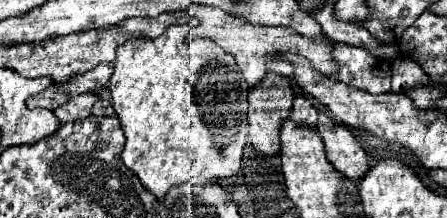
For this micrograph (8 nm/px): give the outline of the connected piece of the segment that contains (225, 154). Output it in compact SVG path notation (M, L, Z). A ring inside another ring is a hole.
M187 23L187 25L169 25L163 31L163 35L157 37L157 39L147 39L147 37L129 39L123 47L119 47L117 59L115 59L115 69L113 69L113 75L109 79L111 103L115 107L115 115L121 119L121 127L123 127L125 137L127 137L125 149L121 153L121 159L157 199L163 199L163 195L169 191L169 187L177 185L177 183L209 183L209 181L217 181L221 177L233 177L241 167L241 155L243 155L245 137L247 137L247 131L249 131L249 125L247 125L247 93L249 93L249 85L241 77L241 69L235 65L235 59L229 57L223 49L219 49L219 45L213 43L211 39L193 37L193 41L187 43L189 33L191 33L191 25Z

